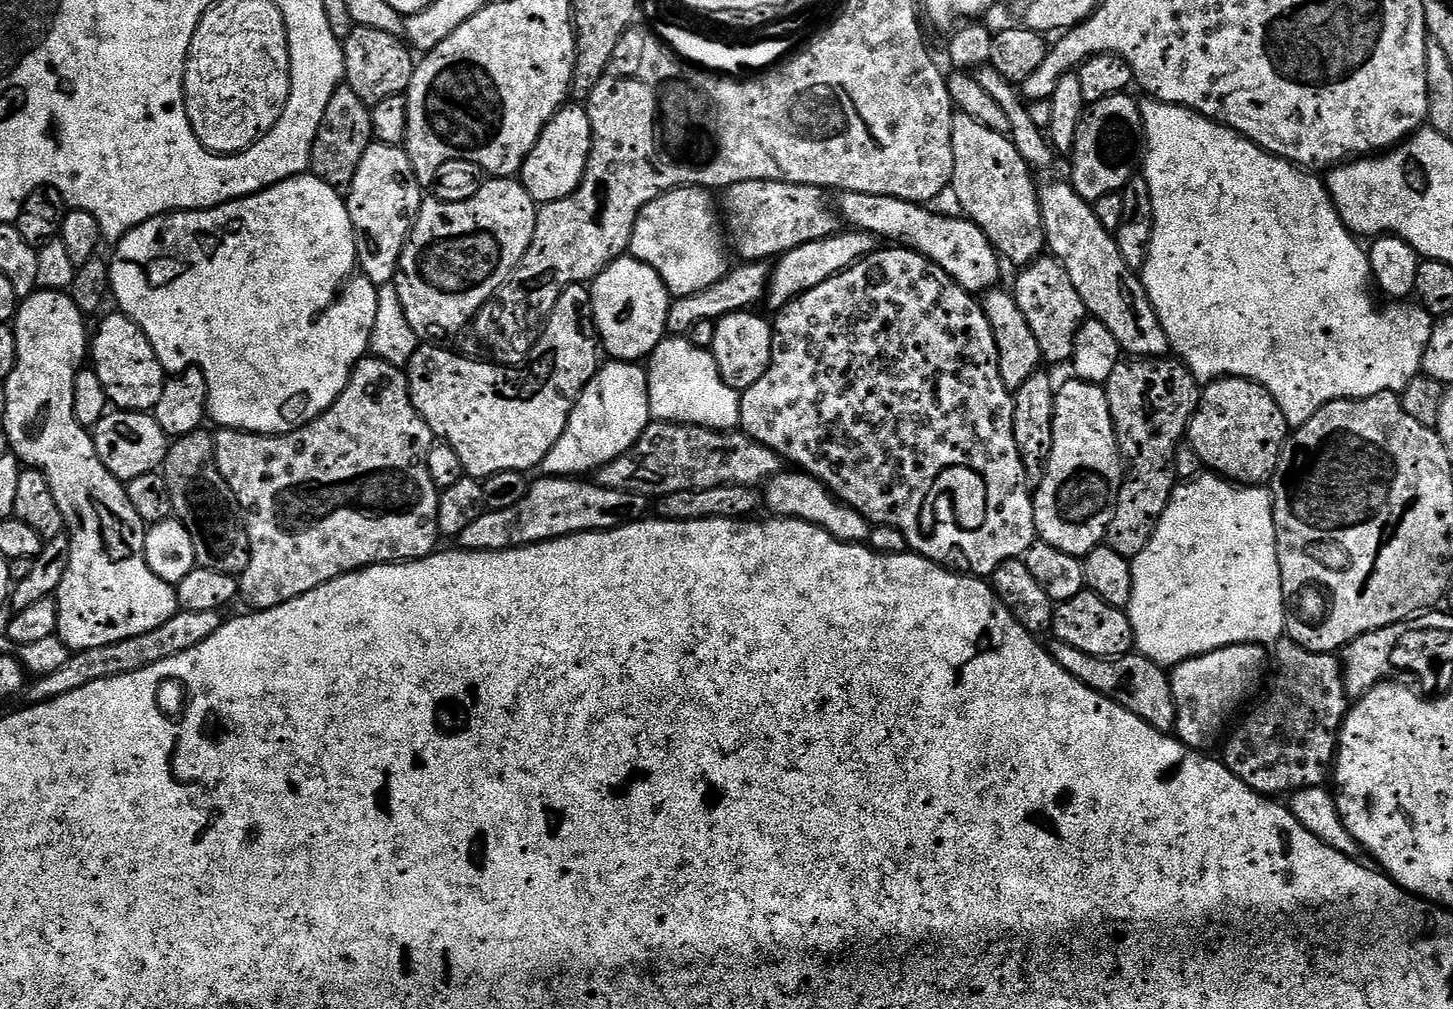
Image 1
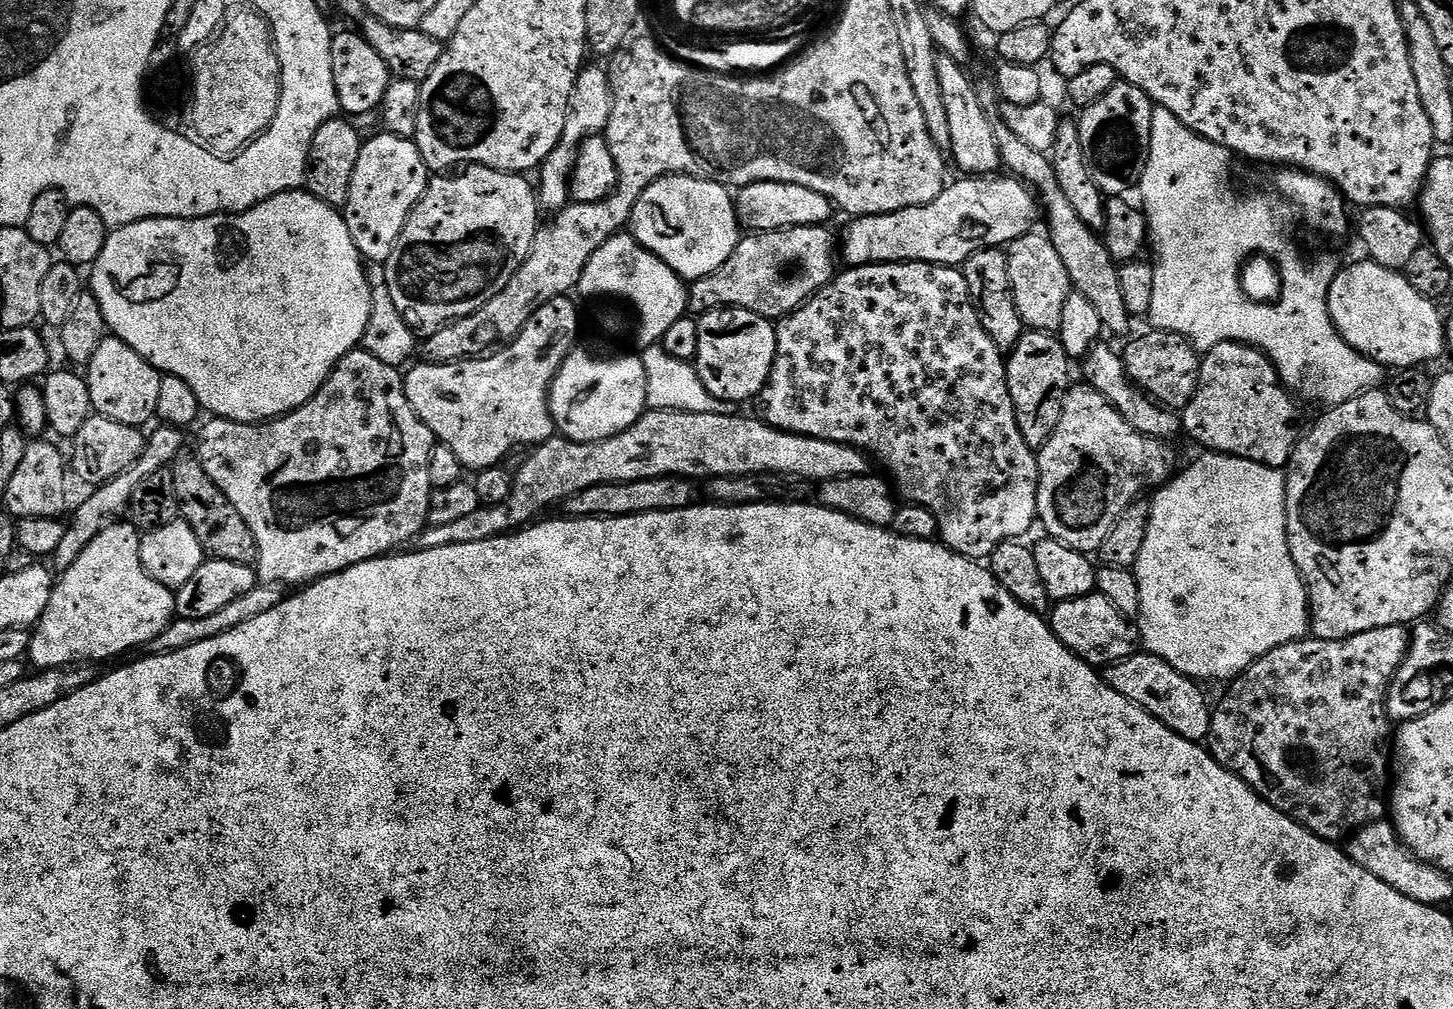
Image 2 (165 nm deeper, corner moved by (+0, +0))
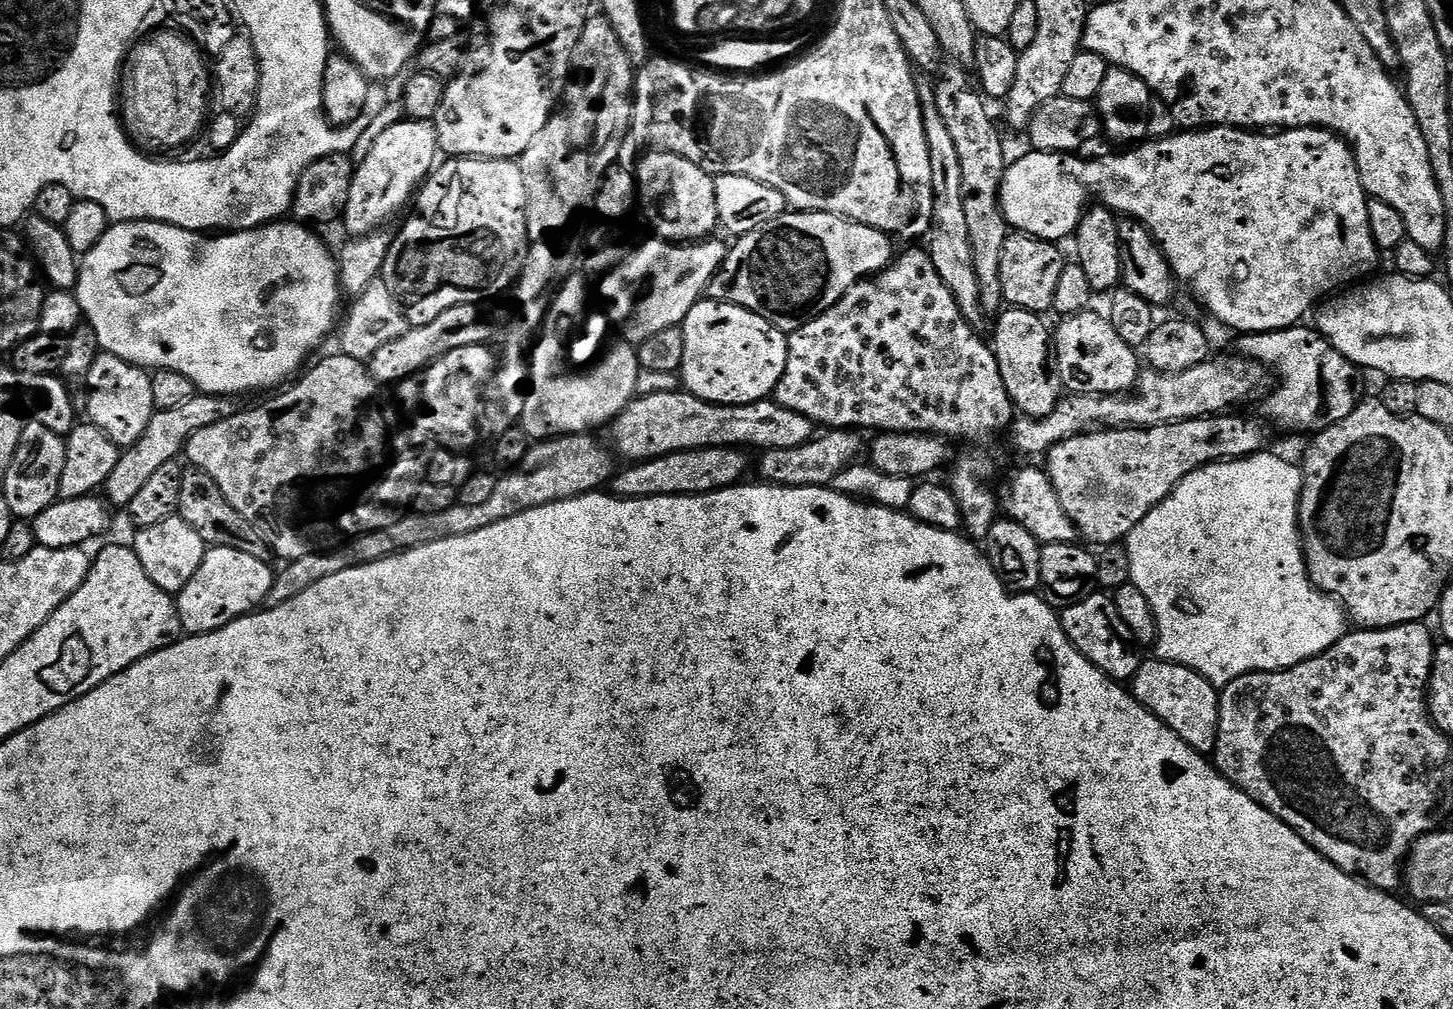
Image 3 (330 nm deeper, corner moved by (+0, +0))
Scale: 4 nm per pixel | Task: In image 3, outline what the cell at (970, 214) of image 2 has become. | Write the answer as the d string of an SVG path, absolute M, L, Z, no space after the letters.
M1226 127L1180 130L1169 136L1141 142L1131 150L1120 150L1117 156L1104 156L1101 160L1092 161L1079 160L1080 158L1076 154L1028 150L1025 156L1018 157L1013 164L1011 161L1004 169L1004 181L1000 187L1000 205L1004 210L1009 229L1024 232L1027 236L1036 236L1040 240L1061 242L1060 240L1066 239L1067 236L1069 239L1089 207L1088 195L1096 192L1097 198L1100 199L1097 201L1103 207L1111 208L1121 217L1134 219L1148 227L1148 231L1163 250L1164 257L1168 259L1173 277L1180 282L1185 280L1192 287L1193 294L1208 307L1209 314L1216 316L1218 323L1233 328L1236 334L1277 332L1283 328L1295 328L1303 321L1300 319L1308 311L1311 313L1329 294L1345 286L1355 285L1361 278L1371 277L1371 272L1376 268L1378 249L1372 241L1368 221L1370 197L1365 192L1362 178L1358 174L1355 151L1347 140L1337 136L1335 132L1328 132L1324 128L1290 128L1269 132Z

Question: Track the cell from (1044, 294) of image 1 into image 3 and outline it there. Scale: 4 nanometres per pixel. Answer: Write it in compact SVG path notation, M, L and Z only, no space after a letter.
M1024 232L1009 235L1002 250L1002 294L1005 305L1037 314L1053 311L1054 294L1058 291L1058 281L1062 278L1066 263L1066 257L1056 248L1059 247L1053 241L1027 236Z

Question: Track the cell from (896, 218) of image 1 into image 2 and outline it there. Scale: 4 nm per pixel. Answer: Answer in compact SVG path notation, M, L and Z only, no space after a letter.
M758 182L748 184L735 193L736 217L740 219L741 229L758 232L777 232L783 228L818 228L827 225L834 213L834 206L818 190L806 190L806 186L787 184L786 182Z

